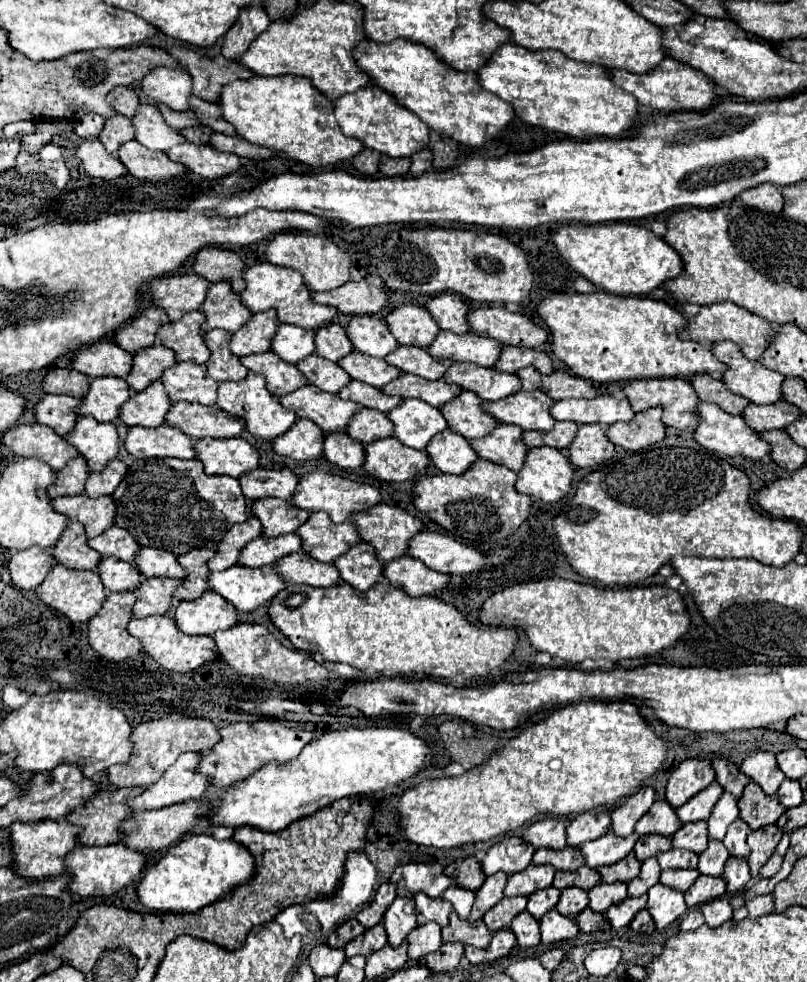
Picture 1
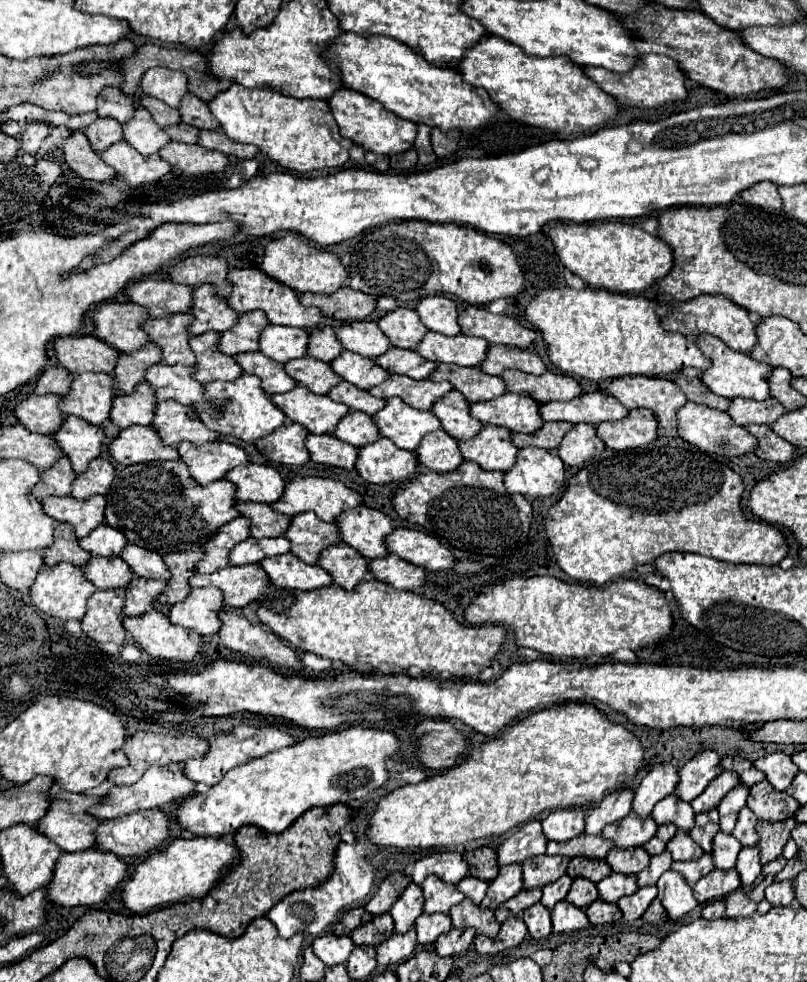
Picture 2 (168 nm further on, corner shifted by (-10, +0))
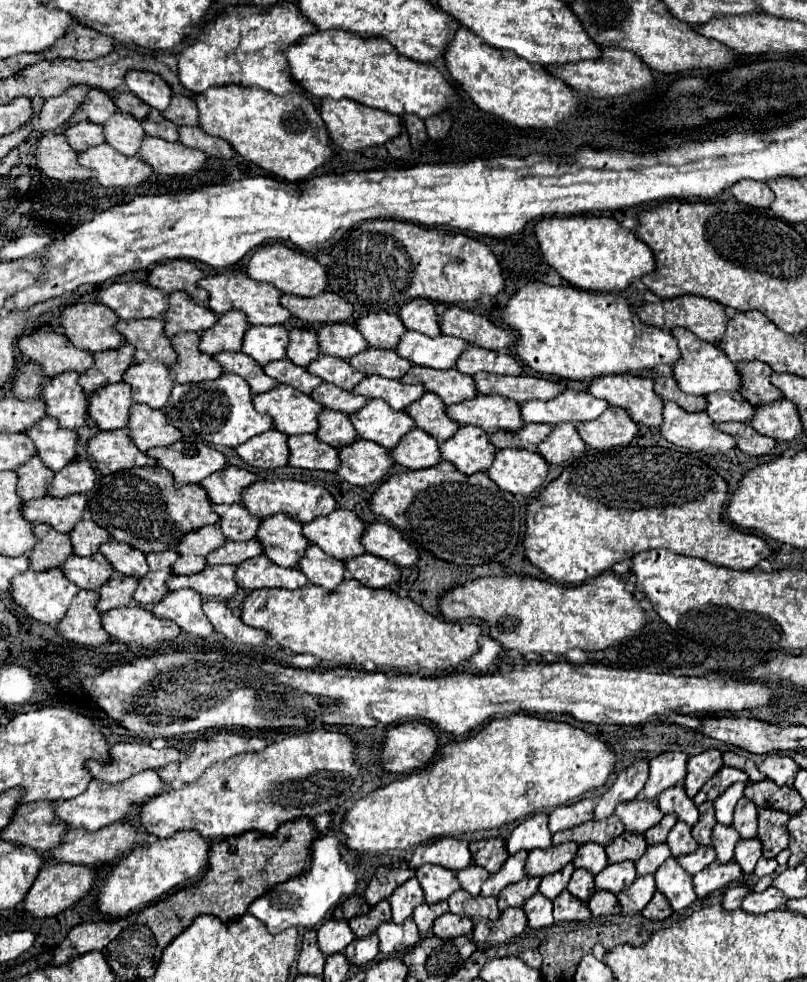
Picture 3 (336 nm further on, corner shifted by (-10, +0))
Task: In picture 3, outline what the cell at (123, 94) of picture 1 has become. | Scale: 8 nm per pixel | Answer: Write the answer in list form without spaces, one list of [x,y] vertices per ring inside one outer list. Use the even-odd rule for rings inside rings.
[[[93,88],[85,96],[85,100],[81,104],[81,110],[87,114],[87,120],[95,122],[95,124],[103,124],[105,120],[109,120],[109,116],[113,116],[117,112],[113,100],[105,92],[101,92],[97,88]]]

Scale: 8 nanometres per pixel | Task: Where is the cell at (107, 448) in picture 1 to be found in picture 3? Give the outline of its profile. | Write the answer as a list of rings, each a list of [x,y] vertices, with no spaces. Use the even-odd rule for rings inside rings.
[[[51,416],[37,420],[31,430],[25,430],[25,434],[33,440],[37,456],[53,472],[61,470],[65,464],[69,464],[69,460],[75,458],[77,432],[61,428]]]

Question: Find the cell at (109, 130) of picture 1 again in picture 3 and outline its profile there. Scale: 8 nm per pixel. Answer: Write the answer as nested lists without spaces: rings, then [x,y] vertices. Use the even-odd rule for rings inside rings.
[[[87,120],[69,126],[69,128],[65,130],[65,138],[67,138],[69,146],[71,146],[75,152],[85,152],[85,150],[91,148],[91,146],[103,144],[101,126],[99,126],[99,124],[89,124]]]

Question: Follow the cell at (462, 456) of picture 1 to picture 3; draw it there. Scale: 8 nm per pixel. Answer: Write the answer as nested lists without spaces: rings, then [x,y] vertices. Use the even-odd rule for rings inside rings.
[[[419,428],[407,432],[399,440],[399,444],[393,450],[389,450],[389,456],[395,464],[405,466],[409,470],[421,470],[441,462],[441,452],[437,452],[437,442],[433,440],[433,436],[421,432]]]

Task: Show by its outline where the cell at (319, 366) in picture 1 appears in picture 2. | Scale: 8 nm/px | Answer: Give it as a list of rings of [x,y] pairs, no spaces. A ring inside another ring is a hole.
[[[303,356],[285,364],[285,370],[299,384],[305,384],[315,394],[329,394],[341,382],[341,376],[333,372],[327,362],[315,360],[311,356]]]

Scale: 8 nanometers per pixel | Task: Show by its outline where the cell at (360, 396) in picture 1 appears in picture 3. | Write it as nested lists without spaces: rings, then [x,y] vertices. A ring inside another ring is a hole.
[[[325,382],[321,386],[317,386],[309,396],[313,396],[313,400],[319,402],[323,408],[337,410],[343,414],[355,412],[357,408],[363,408],[367,402],[365,396],[353,396],[347,390],[341,390],[335,384],[325,384]]]

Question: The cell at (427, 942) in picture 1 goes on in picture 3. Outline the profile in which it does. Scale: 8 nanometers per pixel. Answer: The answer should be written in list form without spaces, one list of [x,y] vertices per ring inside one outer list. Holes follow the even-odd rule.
[[[423,902],[423,904],[419,904],[419,906],[413,910],[413,920],[417,922],[419,932],[421,932],[421,934],[427,934],[427,932],[431,930],[431,926],[433,926],[433,920],[435,920],[437,916],[445,914],[447,910],[449,910],[447,902],[437,902],[437,904],[427,904],[427,902]]]

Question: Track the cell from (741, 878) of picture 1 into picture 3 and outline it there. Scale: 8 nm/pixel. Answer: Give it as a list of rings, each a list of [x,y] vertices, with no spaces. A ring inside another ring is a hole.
[[[751,838],[751,840],[741,840],[735,848],[735,862],[743,868],[745,874],[751,874],[755,870],[757,860],[761,858],[761,840]]]

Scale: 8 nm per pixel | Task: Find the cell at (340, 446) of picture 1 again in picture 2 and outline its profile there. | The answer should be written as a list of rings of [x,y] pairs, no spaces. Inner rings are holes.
[[[309,434],[305,440],[305,446],[311,452],[311,460],[319,464],[339,466],[345,470],[353,470],[357,462],[359,450],[355,446],[349,446],[347,442],[341,442],[333,434]]]

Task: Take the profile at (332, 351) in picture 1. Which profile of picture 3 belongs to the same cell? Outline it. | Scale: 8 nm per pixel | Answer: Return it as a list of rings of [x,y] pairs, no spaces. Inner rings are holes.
[[[291,328],[289,330],[289,346],[287,346],[287,358],[293,364],[307,366],[319,356],[317,352],[317,338],[313,330],[305,328]]]

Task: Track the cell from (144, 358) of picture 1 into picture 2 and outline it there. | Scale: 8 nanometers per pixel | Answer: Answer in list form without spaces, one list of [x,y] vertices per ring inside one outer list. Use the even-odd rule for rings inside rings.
[[[157,344],[143,346],[131,354],[123,354],[115,368],[115,378],[119,380],[121,392],[125,392],[125,394],[135,392],[137,384],[145,382],[147,368],[151,368],[153,364],[157,364],[161,360],[163,360],[163,352]]]

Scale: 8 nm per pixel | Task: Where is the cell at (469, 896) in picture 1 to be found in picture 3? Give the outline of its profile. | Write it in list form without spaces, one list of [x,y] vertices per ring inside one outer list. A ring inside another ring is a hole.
[[[471,864],[469,868],[463,868],[461,872],[457,872],[457,878],[461,882],[461,886],[471,894],[471,896],[477,896],[481,892],[481,886],[483,882],[489,878],[489,872],[485,872],[485,868],[477,866],[477,864]]]

